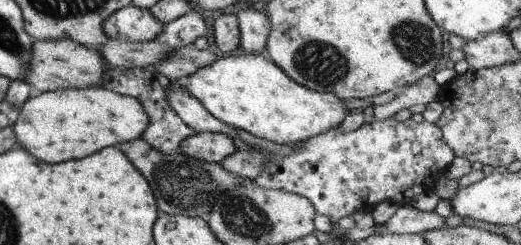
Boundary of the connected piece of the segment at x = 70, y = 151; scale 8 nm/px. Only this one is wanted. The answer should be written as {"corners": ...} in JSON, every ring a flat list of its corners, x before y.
{"corners":[[103,86,35,92,23,105,16,122,17,145,38,160,58,164,81,159,100,149,117,146,142,137,150,119,143,104,134,97]]}

